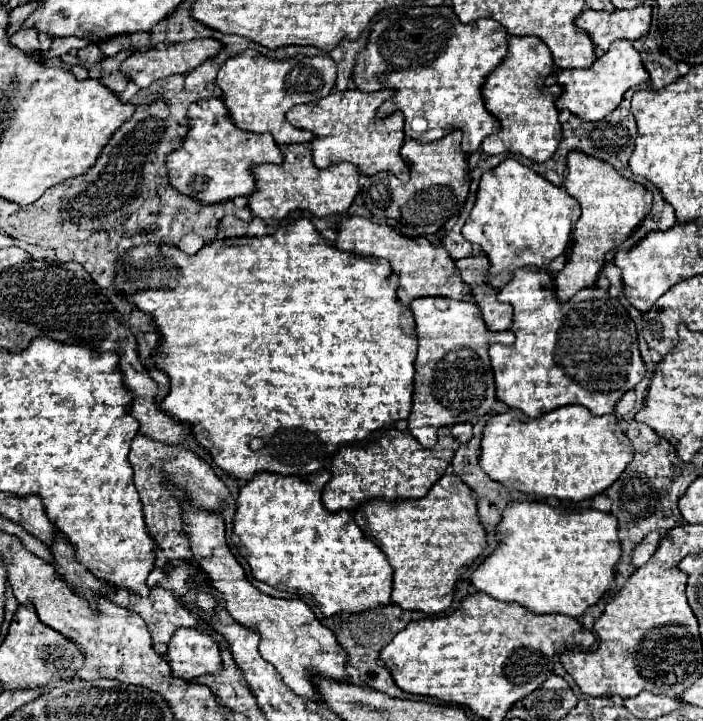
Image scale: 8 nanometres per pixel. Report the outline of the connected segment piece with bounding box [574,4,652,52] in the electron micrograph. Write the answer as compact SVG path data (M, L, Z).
M638 6L634 10L614 10L610 14L598 10L584 10L574 24L590 34L594 44L606 52L614 40L638 40L648 34L652 22L652 8Z

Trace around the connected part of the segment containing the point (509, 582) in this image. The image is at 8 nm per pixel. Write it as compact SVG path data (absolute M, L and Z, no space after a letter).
M510 502L496 532L500 546L470 578L480 592L486 592L496 600L516 602L534 614L566 614L578 618L590 606L598 604L600 598L616 584L616 564L622 548L618 540L618 520L612 514L594 508L562 510L552 508L546 502Z

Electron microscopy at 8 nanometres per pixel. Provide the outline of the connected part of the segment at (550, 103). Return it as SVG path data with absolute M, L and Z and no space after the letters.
M510 36L508 38L508 54L502 64L486 78L482 86L482 96L486 110L494 114L502 130L488 136L482 142L482 150L486 154L514 152L522 154L534 162L546 162L552 158L560 144L562 126L558 122L556 100L562 92L562 86L548 86L546 78L554 74L554 60L548 46L536 36Z

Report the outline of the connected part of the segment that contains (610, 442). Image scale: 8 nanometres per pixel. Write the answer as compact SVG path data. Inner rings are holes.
M562 406L546 416L528 418L518 410L510 410L506 414L496 414L490 418L482 432L482 454L480 466L482 470L496 482L504 484L508 490L524 492L532 498L560 498L560 500L588 500L596 494L602 494L610 488L618 476L632 462L634 450L630 440L624 436L618 426L618 418L614 414L592 416L584 406Z

